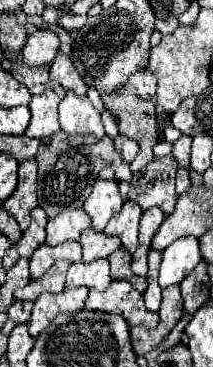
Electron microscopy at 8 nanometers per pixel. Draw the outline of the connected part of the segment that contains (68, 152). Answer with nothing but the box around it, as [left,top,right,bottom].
[36,132,133,218]

